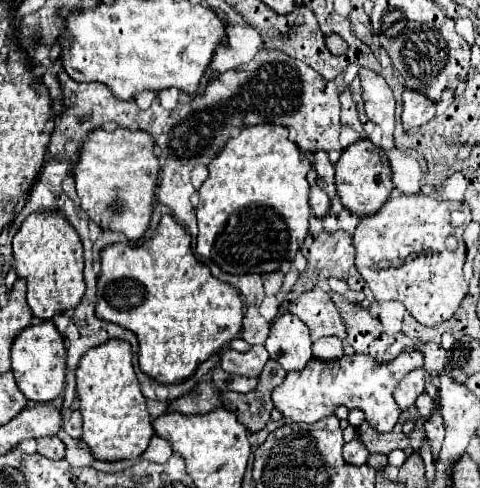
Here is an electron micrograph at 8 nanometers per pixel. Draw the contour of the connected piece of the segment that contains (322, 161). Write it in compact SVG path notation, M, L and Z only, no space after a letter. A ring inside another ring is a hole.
M325 152L315 154L313 168L317 170L317 186L321 186L321 190L325 190L329 194L329 198L335 198L337 196L337 190L335 190L335 166L329 162Z

